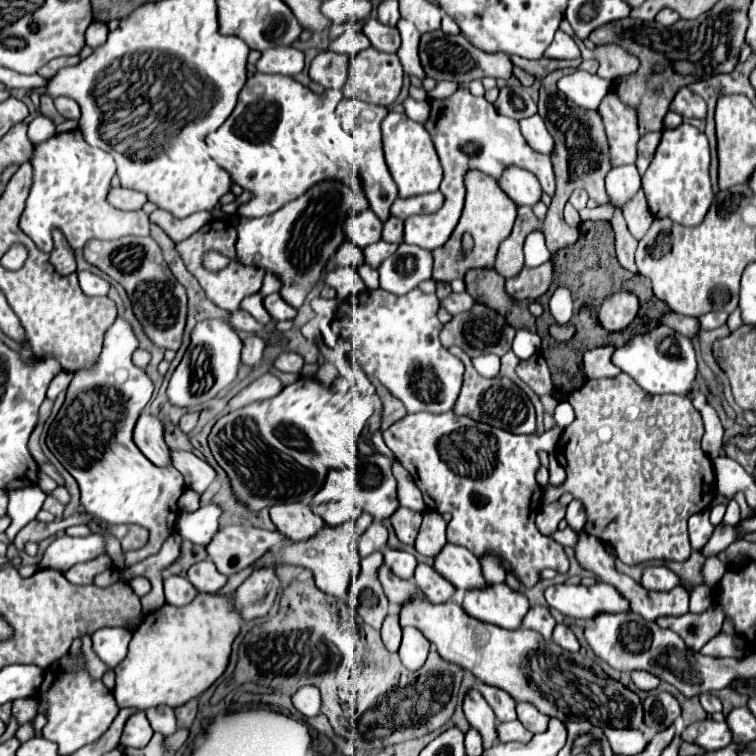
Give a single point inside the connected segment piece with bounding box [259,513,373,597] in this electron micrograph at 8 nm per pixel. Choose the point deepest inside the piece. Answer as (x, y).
(332, 556)

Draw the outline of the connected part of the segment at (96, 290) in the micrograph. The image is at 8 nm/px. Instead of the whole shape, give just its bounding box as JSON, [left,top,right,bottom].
[77,271,109,297]

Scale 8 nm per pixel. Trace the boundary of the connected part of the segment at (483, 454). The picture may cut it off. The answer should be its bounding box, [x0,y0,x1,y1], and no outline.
[383,413,569,589]

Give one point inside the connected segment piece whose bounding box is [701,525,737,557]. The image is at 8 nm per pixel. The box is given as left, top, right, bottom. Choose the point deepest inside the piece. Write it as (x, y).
(724, 535)

